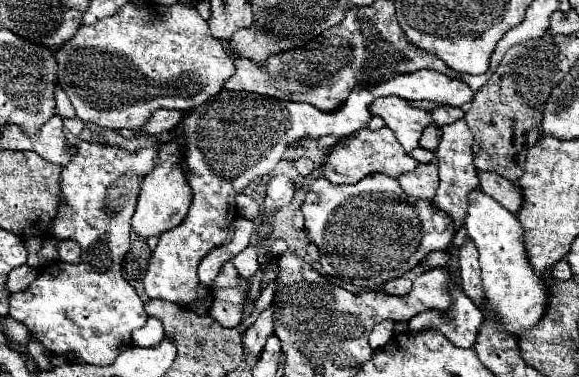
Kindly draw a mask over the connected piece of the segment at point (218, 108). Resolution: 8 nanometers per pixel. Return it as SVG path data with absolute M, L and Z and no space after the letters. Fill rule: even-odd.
M419 69L413 73L401 73L389 81L381 81L371 87L355 87L349 93L349 101L345 101L345 107L330 113L319 111L313 105L305 103L279 101L271 97L265 99L257 93L235 91L223 91L187 113L175 129L175 137L183 135L187 139L189 149L185 149L183 165L187 171L187 181L193 189L193 203L183 223L165 231L151 253L149 267L143 279L143 287L149 299L171 301L181 307L189 307L199 315L207 315L213 295L211 289L199 285L197 265L213 247L225 243L229 227L237 219L237 211L233 205L235 193L243 193L247 183L251 183L255 177L271 173L273 167L283 159L283 153L291 141L309 137L319 139L328 135L343 137L357 129L363 129L369 123L371 115L381 117L385 125L393 129L405 151L411 153L417 147L423 129L435 125L435 121L431 119L429 111L411 107L405 99L427 99L461 107L465 103L471 103L473 91L467 83L455 77L433 69Z

